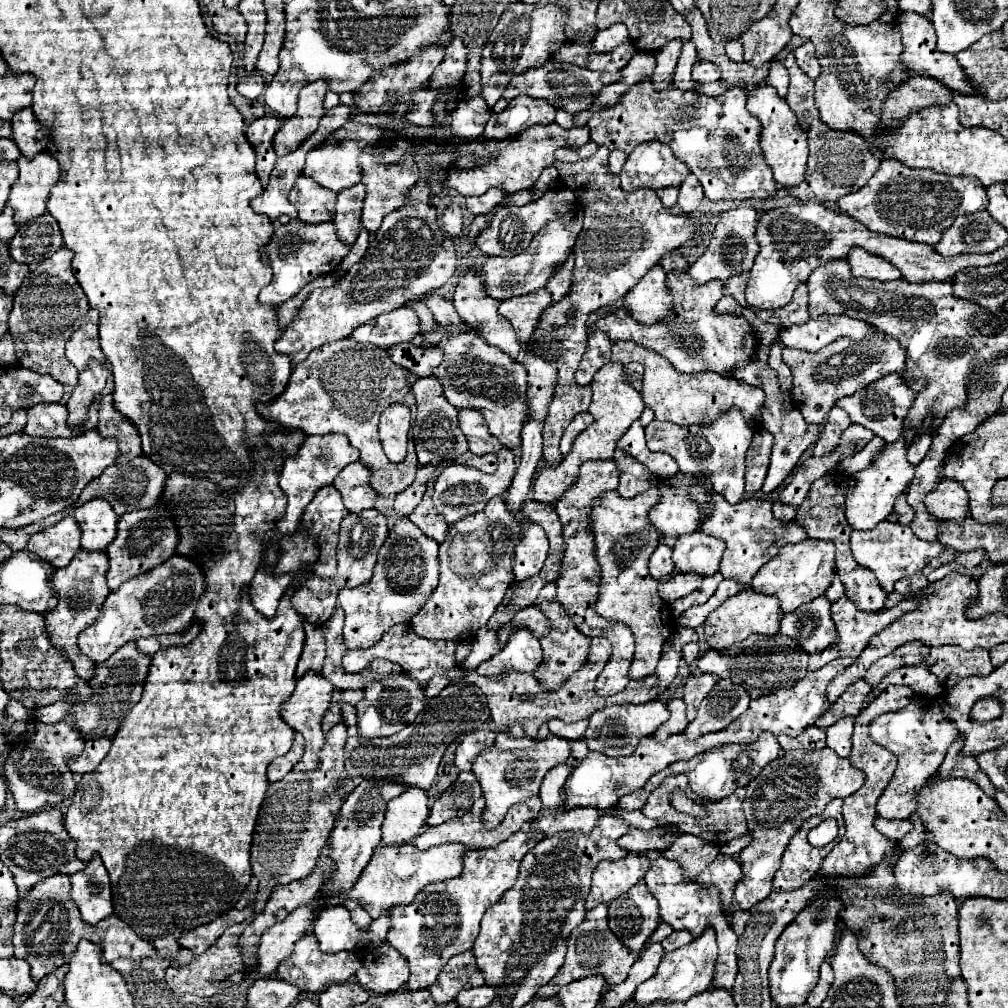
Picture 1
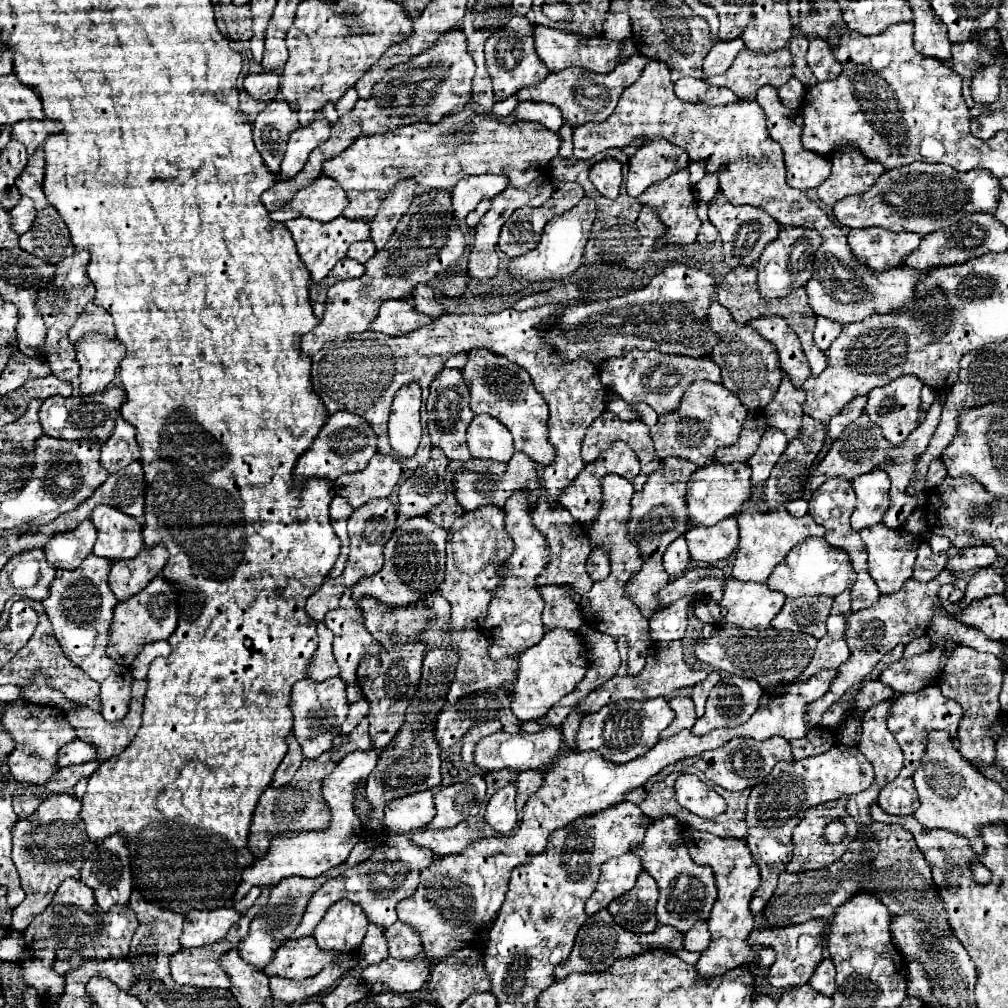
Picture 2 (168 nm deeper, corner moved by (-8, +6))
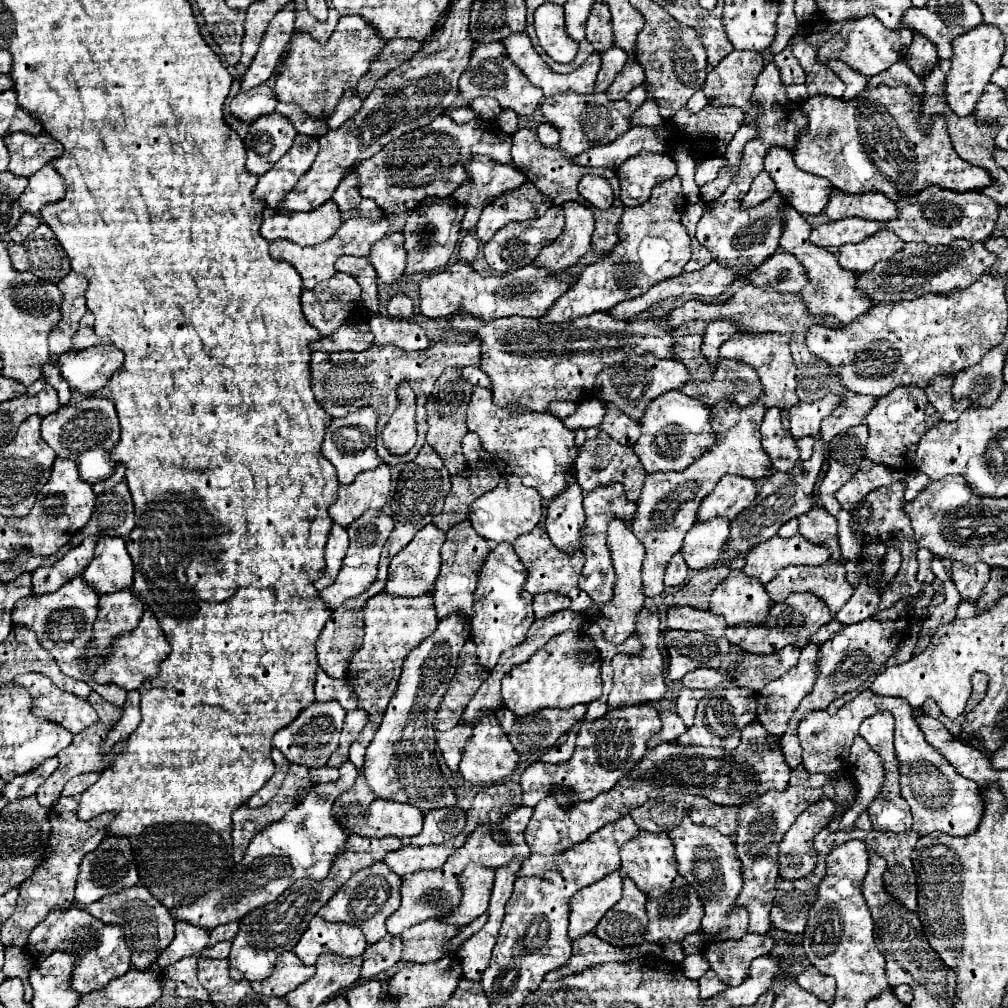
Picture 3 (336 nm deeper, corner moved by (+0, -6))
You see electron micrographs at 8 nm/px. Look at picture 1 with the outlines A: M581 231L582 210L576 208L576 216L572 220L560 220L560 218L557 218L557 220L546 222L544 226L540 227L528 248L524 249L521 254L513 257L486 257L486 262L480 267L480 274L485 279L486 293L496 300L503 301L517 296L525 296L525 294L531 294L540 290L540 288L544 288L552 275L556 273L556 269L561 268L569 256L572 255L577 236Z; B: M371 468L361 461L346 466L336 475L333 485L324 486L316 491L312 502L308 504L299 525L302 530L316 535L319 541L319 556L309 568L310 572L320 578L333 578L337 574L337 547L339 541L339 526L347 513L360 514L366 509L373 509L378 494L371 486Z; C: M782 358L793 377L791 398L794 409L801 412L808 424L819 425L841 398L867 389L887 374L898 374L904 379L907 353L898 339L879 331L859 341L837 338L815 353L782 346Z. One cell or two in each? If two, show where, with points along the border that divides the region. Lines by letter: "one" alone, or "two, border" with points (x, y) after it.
A: one
B: two, border (333, 485), (339, 493), (347, 512)
C: one

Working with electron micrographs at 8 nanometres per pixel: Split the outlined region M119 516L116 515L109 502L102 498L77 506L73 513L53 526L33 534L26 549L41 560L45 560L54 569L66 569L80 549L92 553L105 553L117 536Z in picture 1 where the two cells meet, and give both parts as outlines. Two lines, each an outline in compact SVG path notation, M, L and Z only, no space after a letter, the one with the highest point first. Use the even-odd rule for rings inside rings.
M102 498L77 506L73 518L81 530L81 549L105 553L117 536L119 516Z
M73 513L53 526L33 534L26 549L54 569L66 569L81 549L81 530Z

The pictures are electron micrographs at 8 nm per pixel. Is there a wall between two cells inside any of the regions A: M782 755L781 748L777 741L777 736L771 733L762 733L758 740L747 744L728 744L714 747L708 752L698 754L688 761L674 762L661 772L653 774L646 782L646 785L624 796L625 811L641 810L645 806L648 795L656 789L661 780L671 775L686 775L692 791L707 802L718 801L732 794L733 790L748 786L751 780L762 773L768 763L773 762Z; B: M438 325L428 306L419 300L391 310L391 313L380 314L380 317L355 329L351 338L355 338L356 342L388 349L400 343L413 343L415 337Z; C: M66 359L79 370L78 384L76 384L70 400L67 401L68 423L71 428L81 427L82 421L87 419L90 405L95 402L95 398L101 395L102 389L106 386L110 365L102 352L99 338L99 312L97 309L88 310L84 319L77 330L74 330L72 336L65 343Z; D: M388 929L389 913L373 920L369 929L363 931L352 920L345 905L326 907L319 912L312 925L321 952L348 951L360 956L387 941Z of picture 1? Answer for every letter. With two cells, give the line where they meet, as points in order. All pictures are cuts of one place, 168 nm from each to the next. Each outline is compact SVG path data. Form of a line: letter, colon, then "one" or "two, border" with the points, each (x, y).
A: one
B: two, border (410, 305), (417, 315), (419, 328), (422, 331)
C: two, border (106, 361), (93, 357), (80, 371)
D: one

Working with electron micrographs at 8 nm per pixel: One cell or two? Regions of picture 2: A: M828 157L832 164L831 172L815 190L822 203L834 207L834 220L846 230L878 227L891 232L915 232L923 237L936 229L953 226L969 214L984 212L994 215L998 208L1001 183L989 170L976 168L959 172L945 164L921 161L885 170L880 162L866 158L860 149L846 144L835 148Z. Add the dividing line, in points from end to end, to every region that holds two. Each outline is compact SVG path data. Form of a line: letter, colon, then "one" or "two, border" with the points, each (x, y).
A: two, border (885, 170), (865, 191), (846, 195), (832, 205)

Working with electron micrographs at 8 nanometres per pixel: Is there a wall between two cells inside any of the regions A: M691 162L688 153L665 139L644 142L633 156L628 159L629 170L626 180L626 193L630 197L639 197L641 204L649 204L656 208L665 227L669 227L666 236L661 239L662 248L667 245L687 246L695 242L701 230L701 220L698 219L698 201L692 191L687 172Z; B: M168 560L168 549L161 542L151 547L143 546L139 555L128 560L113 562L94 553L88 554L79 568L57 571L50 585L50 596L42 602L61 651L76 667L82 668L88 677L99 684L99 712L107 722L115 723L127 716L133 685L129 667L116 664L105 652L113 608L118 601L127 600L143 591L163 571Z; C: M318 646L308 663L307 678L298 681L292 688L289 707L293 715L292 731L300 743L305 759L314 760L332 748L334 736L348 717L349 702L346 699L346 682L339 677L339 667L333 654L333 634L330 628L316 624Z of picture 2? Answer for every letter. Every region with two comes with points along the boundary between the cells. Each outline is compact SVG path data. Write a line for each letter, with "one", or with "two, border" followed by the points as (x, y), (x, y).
A: two, border (686, 169), (679, 169), (658, 182), (652, 183), (638, 196)
B: two, border (113, 562), (110, 565), (107, 583), (118, 600)
C: two, border (338, 676), (328, 677), (319, 681), (307, 677)

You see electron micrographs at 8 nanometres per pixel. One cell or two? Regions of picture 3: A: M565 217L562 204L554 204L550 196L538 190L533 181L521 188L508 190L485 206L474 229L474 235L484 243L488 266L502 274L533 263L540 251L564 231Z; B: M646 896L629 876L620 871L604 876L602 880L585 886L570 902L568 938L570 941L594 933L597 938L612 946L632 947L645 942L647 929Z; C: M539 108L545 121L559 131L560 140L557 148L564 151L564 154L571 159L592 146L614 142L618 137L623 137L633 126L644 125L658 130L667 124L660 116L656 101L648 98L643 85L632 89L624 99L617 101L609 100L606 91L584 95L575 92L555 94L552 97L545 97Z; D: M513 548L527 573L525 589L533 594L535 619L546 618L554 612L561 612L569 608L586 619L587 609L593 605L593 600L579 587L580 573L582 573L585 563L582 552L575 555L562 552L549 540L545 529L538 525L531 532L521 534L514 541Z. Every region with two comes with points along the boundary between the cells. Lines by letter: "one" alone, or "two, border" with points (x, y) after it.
A: two, border (553, 205), (538, 217), (522, 221), (509, 221), (484, 243)
B: two, border (622, 874), (621, 896), (597, 922), (592, 930), (593, 932)
C: two, border (648, 98), (632, 114), (630, 120), (633, 125)
D: two, border (533, 595), (545, 591), (557, 591), (568, 597), (570, 607)

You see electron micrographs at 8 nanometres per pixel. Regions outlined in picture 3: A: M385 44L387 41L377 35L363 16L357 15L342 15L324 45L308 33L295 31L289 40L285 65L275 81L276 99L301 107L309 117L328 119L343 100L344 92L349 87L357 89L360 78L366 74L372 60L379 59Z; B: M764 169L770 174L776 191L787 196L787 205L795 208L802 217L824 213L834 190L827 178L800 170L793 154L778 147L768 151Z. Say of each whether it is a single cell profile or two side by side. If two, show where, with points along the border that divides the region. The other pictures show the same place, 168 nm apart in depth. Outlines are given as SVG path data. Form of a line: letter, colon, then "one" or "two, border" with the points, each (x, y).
A: one
B: one

